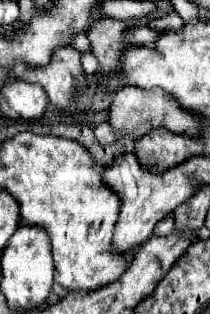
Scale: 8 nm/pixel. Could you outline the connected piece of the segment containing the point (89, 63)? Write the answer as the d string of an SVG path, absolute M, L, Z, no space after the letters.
M81 52L81 66L87 74L93 74L99 70L99 62L91 52Z

